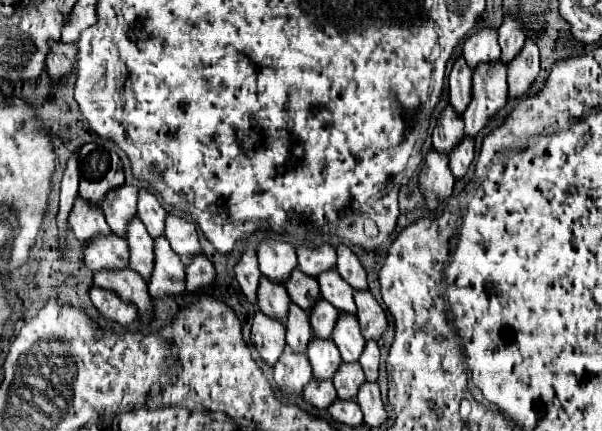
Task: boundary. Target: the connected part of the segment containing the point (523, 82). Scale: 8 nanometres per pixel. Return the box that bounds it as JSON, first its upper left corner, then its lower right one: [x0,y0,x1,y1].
[509,38,539,98]

